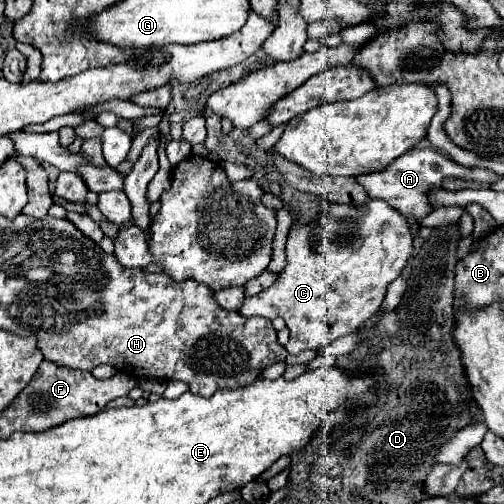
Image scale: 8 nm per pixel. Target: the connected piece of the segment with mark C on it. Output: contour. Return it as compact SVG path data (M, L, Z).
M369 197L363 205L323 201L323 209L325 213L317 221L307 225L295 223L291 227L287 241L287 265L279 273L279 279L259 295L245 299L241 307L241 315L245 317L259 315L265 319L285 319L287 329L291 331L291 339L285 349L291 355L299 355L307 349L319 351L343 335L353 335L367 319L377 313L385 299L387 285L401 275L413 253L413 233L409 223L383 199Z

